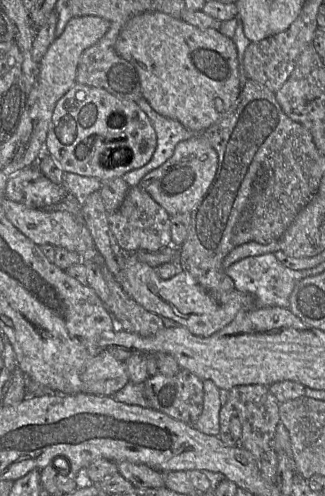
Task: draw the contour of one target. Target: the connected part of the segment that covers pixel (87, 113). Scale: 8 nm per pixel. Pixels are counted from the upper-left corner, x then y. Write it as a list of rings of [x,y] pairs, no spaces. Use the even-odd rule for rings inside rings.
[[[76,83],[56,103],[43,153],[49,154],[64,173],[109,181],[122,178],[124,174],[145,166],[151,160],[155,149],[155,130],[135,101],[119,99],[102,88]]]

